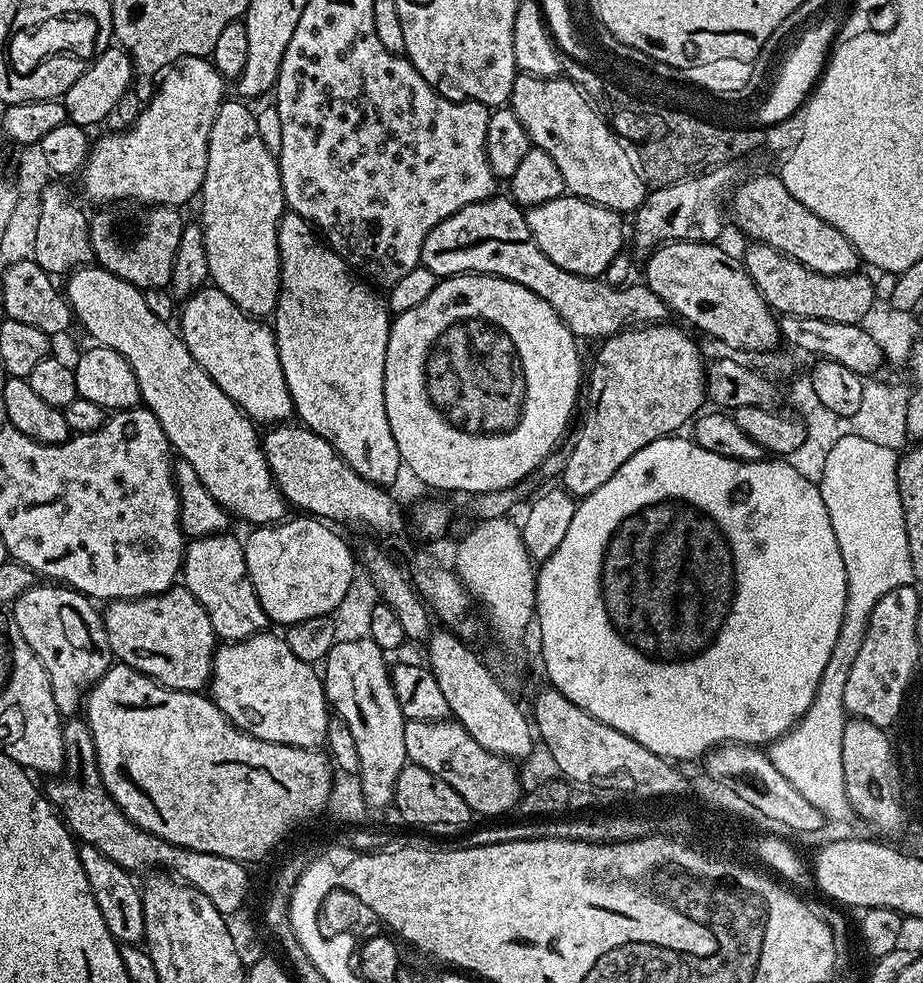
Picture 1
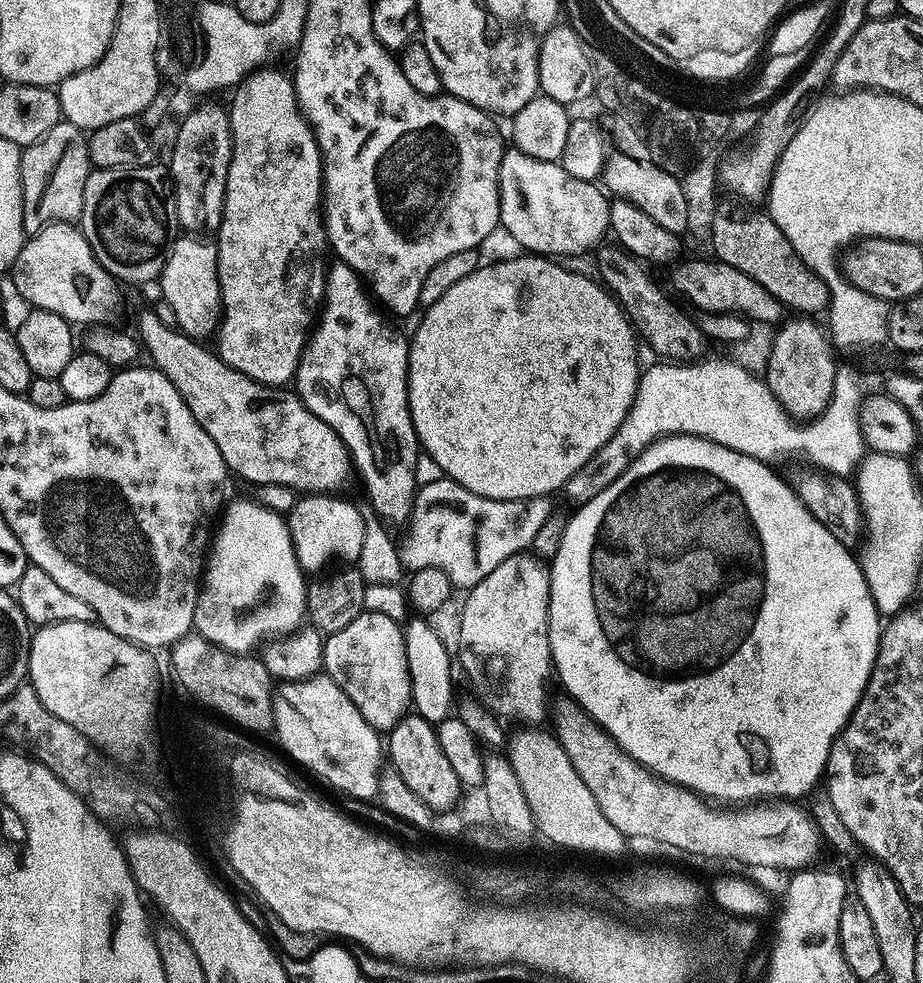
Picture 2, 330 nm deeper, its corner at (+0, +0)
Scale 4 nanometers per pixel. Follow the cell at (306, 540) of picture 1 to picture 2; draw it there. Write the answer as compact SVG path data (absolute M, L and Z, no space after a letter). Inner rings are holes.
M304 494L293 503L288 516L297 560L305 573L311 574L327 566L332 556L341 552L345 561L357 559L362 550L363 520L357 505L339 500L336 494Z

